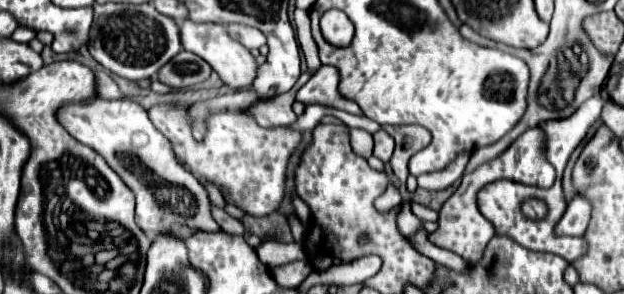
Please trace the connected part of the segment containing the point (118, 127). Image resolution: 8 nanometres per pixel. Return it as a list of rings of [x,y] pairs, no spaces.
[[[91,97],[83,103],[67,103],[59,109],[57,121],[79,143],[95,149],[111,169],[135,191],[135,223],[147,233],[173,231],[177,227],[195,227],[201,231],[221,231],[211,217],[211,203],[205,187],[177,161],[171,143],[161,135],[147,111],[129,99],[107,101]]]

